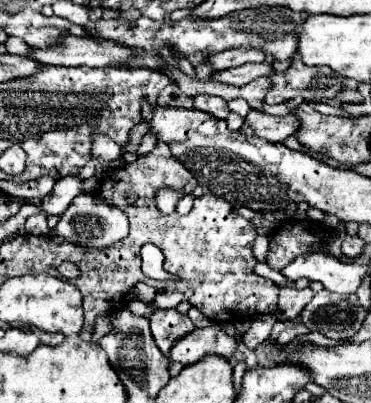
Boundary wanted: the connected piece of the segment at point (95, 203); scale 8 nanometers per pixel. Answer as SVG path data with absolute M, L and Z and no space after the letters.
M80 195L64 215L60 215L58 225L54 227L54 233L64 237L66 241L86 247L86 249L96 249L96 251L106 251L108 247L116 245L128 235L128 217L114 205L108 205L106 201L100 201L98 197L92 195Z

